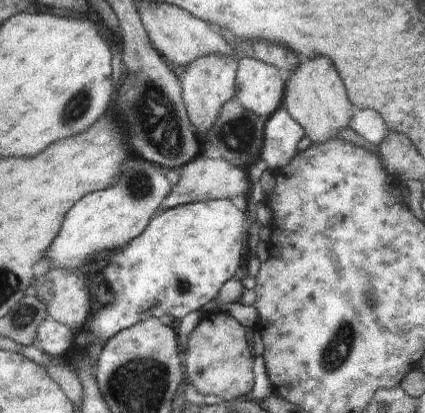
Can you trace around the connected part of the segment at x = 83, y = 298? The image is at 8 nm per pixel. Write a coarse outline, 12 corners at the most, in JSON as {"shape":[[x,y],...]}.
{"shape":[[56,267],[37,294],[51,318],[84,330],[94,308],[86,282]]}

